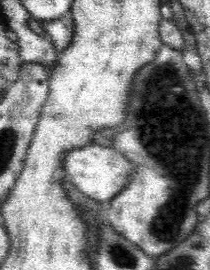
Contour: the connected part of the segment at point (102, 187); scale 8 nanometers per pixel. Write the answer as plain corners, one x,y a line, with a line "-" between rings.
90,144
69,149
63,159
63,170
76,187
98,202
110,201
127,183
133,172
133,165
122,153
98,144

